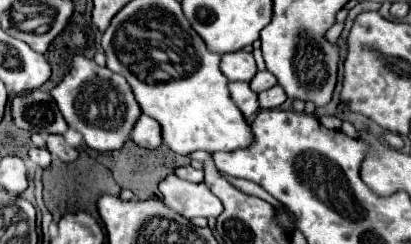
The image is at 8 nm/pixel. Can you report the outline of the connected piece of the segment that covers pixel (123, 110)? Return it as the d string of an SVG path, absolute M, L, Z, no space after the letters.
M76 56L70 74L50 92L68 126L84 136L88 148L96 152L114 152L124 146L142 110L122 74L98 66L94 60Z

